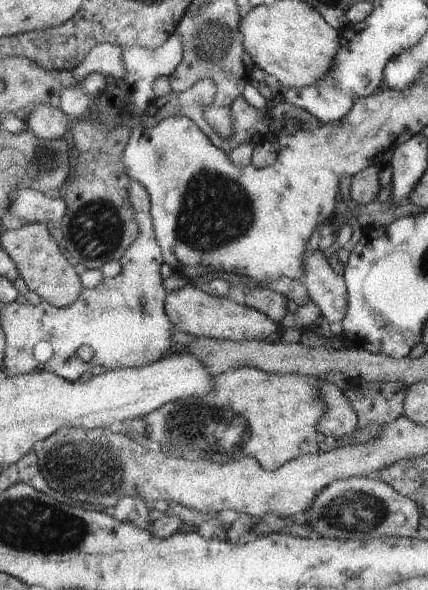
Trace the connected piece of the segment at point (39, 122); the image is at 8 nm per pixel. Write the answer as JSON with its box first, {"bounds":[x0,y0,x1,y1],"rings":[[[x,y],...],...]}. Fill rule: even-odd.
{"bounds":[25,105,70,140],"rings":[[[38,105],[25,122],[37,138],[55,140],[67,138],[70,120],[62,108]]]}

